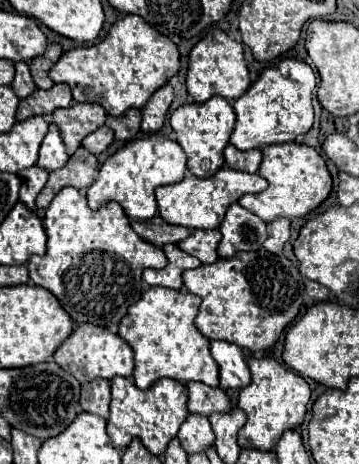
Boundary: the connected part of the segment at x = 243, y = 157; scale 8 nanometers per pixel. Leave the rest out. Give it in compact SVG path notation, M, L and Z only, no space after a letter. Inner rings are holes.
M229 143L223 151L225 155L225 163L233 169L239 171L249 171L249 173L257 173L259 163L261 163L261 151L259 149L249 149L249 151L241 151L241 149L233 149L233 145Z

